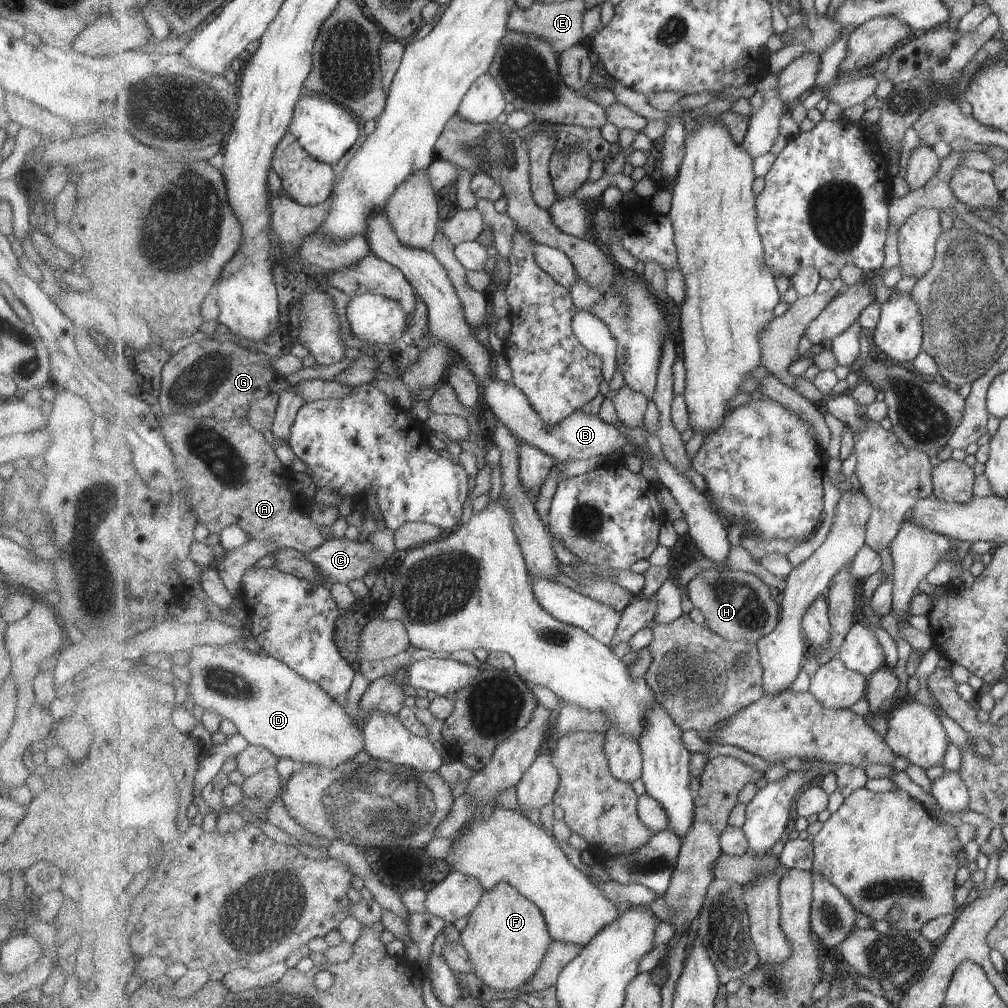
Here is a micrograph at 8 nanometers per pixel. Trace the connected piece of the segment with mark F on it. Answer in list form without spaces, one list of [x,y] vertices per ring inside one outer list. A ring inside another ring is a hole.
[[[508,882],[486,891],[479,906],[468,916],[469,926],[460,932],[475,975],[490,989],[509,992],[529,983],[544,962],[554,938],[541,909]]]

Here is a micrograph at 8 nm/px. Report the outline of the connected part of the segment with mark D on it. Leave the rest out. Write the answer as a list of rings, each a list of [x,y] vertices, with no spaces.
[[[235,644],[223,647],[197,645],[189,651],[189,655],[187,667],[192,679],[187,690],[192,696],[193,704],[201,706],[205,712],[213,710],[223,718],[229,718],[251,745],[268,748],[279,758],[290,758],[297,766],[331,768],[351,762],[359,752],[365,750],[367,742],[363,726],[355,720],[352,709],[345,706],[342,700],[329,696],[329,692],[325,692],[320,684],[301,676],[285,661],[277,660],[265,652],[253,654]]]

